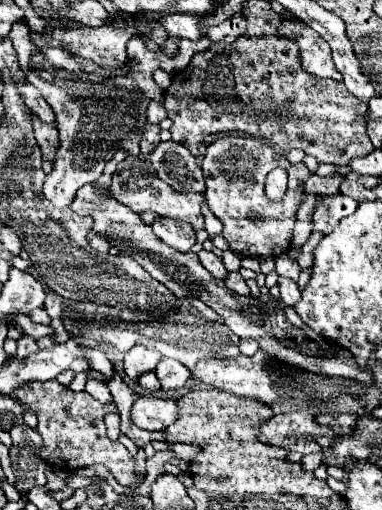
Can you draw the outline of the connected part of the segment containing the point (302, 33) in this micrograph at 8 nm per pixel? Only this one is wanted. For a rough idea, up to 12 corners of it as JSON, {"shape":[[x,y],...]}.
{"shape":[[284,20],[282,34],[298,42],[302,68],[342,80],[328,42],[310,26]]}

